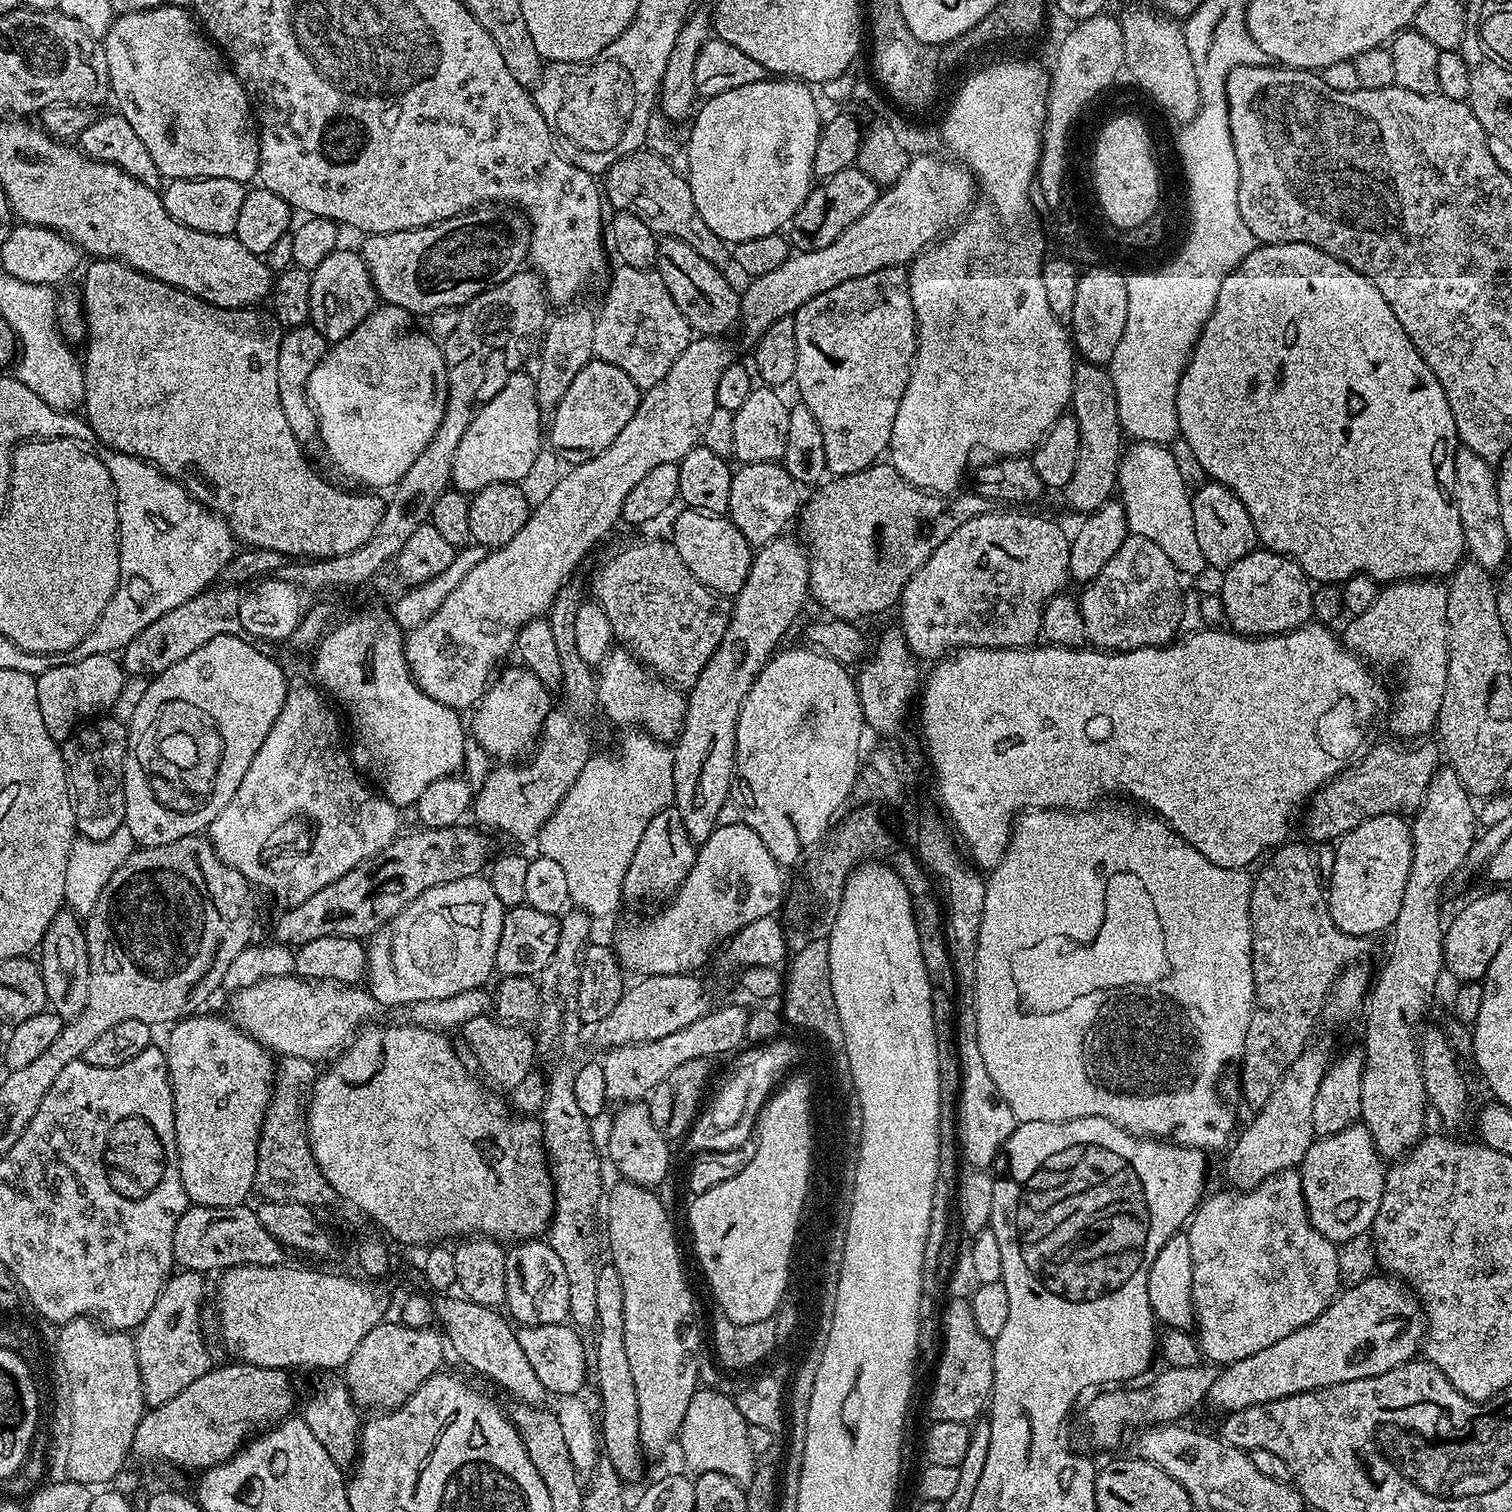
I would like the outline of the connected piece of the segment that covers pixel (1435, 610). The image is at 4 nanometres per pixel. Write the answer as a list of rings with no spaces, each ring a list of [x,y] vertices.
[[[1436,578],[1392,582],[1381,587],[1370,610],[1351,617],[1342,631],[1344,647],[1361,660],[1377,669],[1396,668],[1400,689],[1396,709],[1388,720],[1393,737],[1424,738],[1435,729],[1448,673],[1447,597],[1447,587]]]

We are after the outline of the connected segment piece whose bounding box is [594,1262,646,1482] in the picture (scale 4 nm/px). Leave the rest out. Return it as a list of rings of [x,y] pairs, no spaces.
[[[611,1262],[605,1263],[597,1274],[595,1298],[598,1302],[597,1320],[598,1331],[596,1336],[596,1364],[594,1360],[594,1380],[600,1387],[600,1408],[604,1413],[599,1413],[598,1428],[602,1433],[602,1452],[607,1463],[621,1477],[624,1482],[636,1480],[644,1472],[645,1453],[640,1442],[638,1420],[638,1394],[634,1394],[634,1378],[630,1378],[630,1362],[626,1362],[626,1346],[624,1345],[624,1331],[622,1330],[622,1274]]]

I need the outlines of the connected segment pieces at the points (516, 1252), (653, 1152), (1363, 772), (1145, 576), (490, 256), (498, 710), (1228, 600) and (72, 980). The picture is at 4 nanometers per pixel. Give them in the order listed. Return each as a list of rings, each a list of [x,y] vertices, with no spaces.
[[[540,1238],[516,1242],[505,1251],[504,1257],[506,1258],[504,1304],[507,1315],[520,1326],[565,1323],[569,1319],[570,1285],[565,1267],[550,1244]]]
[[[624,1102],[619,1105],[612,1129],[608,1132],[608,1156],[612,1164],[630,1184],[641,1184],[643,1188],[655,1189],[668,1176],[672,1164],[670,1141],[654,1126],[650,1110],[644,1102]]]
[[[1404,742],[1392,743],[1396,744],[1365,751],[1312,797],[1302,816],[1309,841],[1316,840],[1317,845],[1336,842],[1350,830],[1362,826],[1364,820],[1382,814],[1400,814],[1405,811],[1403,808],[1419,808],[1433,776],[1441,767],[1441,749],[1435,743],[1424,744],[1428,742],[1412,742],[1409,748]]]
[[[1129,535],[1118,546],[1118,552],[1114,558],[1102,566],[1102,574],[1094,578],[1079,593],[1080,609],[1082,618],[1086,622],[1085,637],[1097,649],[1111,650],[1114,652],[1129,652],[1135,648],[1162,648],[1165,644],[1173,643],[1180,632],[1180,615],[1184,605],[1181,577],[1175,566],[1166,558],[1166,554],[1150,538]]]
[[[481,206],[474,208],[470,212],[464,212],[460,216],[455,216],[449,220],[443,220],[437,224],[431,224],[425,228],[411,228],[410,230],[402,230],[401,232],[374,232],[363,237],[364,245],[358,248],[360,256],[366,262],[368,273],[372,279],[372,284],[376,287],[376,295],[383,303],[393,304],[399,308],[405,308],[408,312],[419,314],[419,312],[440,312],[443,308],[459,309],[472,301],[478,294],[482,294],[490,286],[494,286],[498,282],[506,282],[506,278],[510,278],[516,272],[521,271],[525,267],[528,260],[528,251],[530,250],[530,238],[532,237],[532,225],[528,223],[528,217],[519,210],[513,210],[508,206],[492,207]]]
[[[525,666],[517,667],[506,669],[491,681],[483,700],[475,709],[477,712],[472,724],[470,720],[471,735],[473,732],[477,742],[490,755],[497,756],[495,759],[500,762],[519,761],[519,756],[527,757],[537,747],[544,730],[544,719],[550,711],[550,693],[542,682]]]
[[[1257,550],[1246,554],[1246,558],[1238,558],[1238,562],[1223,569],[1222,576],[1224,581],[1218,587],[1218,593],[1225,607],[1225,621],[1231,631],[1241,636],[1282,636],[1285,632],[1293,632],[1295,628],[1303,628],[1312,620],[1313,581],[1289,556]]]
[[[61,910],[50,922],[38,949],[42,982],[46,986],[48,1008],[65,1022],[78,1018],[90,994],[90,958],[81,917],[71,910]]]

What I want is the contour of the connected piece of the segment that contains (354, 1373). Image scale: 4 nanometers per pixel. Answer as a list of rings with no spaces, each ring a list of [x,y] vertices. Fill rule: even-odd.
[[[381,1322],[358,1342],[354,1354],[350,1354],[342,1369],[348,1393],[357,1409],[391,1410],[405,1404],[430,1377],[441,1371],[440,1363],[446,1356],[446,1344],[439,1331],[432,1332],[431,1327],[411,1328],[399,1322]]]

